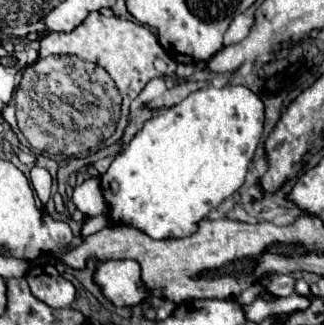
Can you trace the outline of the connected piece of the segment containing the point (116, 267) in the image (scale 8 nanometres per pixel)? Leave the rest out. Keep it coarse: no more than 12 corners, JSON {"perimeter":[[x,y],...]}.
{"perimeter":[[97,261],[95,285],[115,307],[151,301],[137,261]]}

